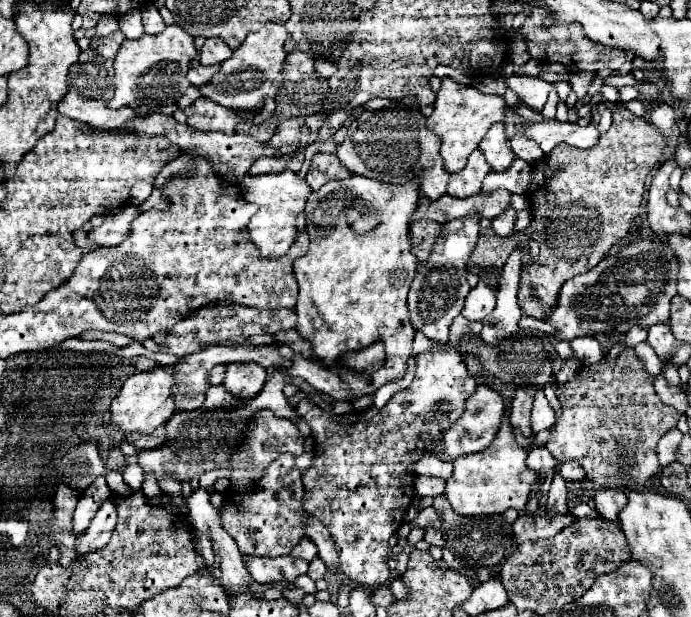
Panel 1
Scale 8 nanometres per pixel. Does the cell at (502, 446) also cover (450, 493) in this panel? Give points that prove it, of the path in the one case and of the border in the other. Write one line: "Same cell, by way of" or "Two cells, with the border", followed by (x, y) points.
Same cell, by way of (486, 490)

